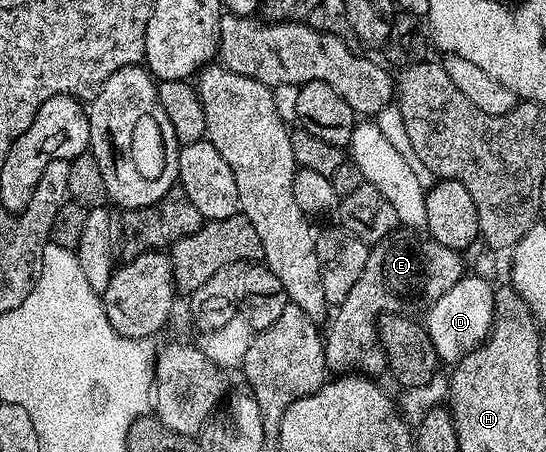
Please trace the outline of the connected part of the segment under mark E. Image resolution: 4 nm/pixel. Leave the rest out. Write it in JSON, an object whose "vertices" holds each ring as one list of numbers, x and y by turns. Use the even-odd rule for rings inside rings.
{"vertices":[[397,227,393,233,386,235,381,241,375,242,368,250,368,258,366,259,366,267,362,267,362,275,358,275,358,283,354,283,354,288,350,291,350,295,346,295,346,299,342,299,340,305,335,306,334,312,331,314,330,320,326,325,326,332,323,334,324,339,324,354,326,355,326,363,328,364,329,370,336,375,363,375,365,377,370,377,373,379,379,378,379,373,382,375,388,373,388,360,384,354,383,349,378,347,378,338,376,336,376,323,382,313,399,313,405,307,403,305,408,305,412,301,412,296,415,293,420,293,420,297,425,303,431,303,437,301,439,297,444,294,450,287,454,287,454,283,459,281,461,277,465,276,466,269,464,269,464,261,459,252,454,249,447,249,441,245,437,245,435,241,428,239,425,240,423,236,420,238,421,234,419,232,413,231,407,227]]}

